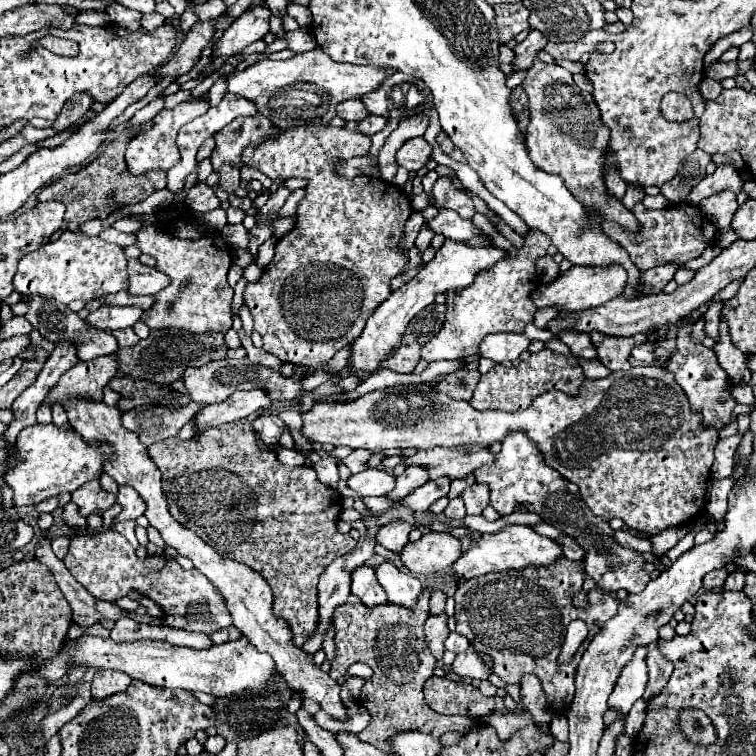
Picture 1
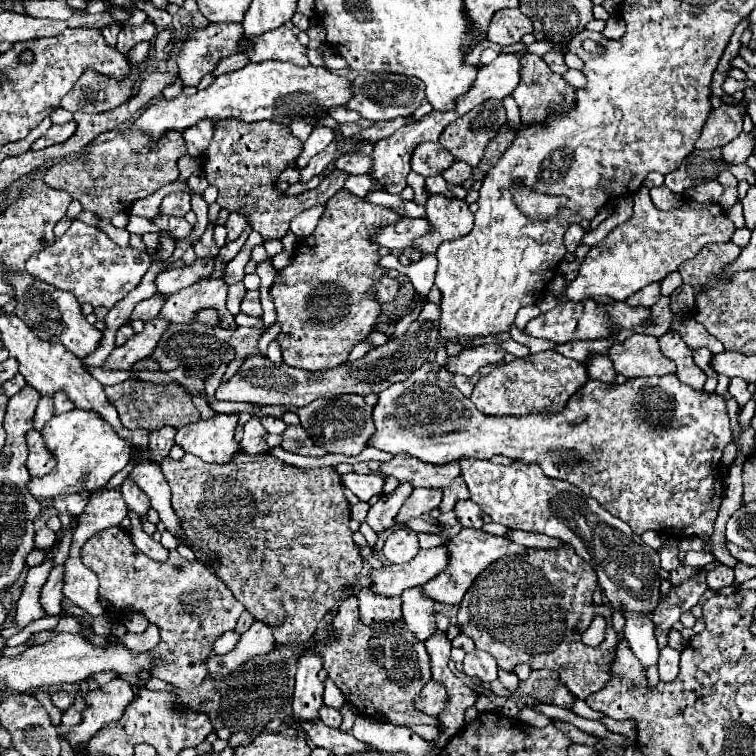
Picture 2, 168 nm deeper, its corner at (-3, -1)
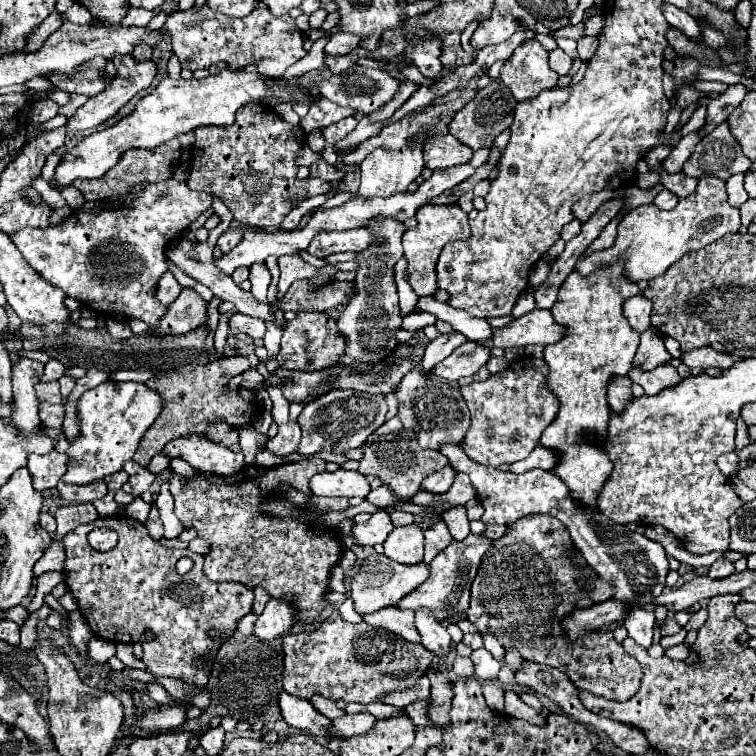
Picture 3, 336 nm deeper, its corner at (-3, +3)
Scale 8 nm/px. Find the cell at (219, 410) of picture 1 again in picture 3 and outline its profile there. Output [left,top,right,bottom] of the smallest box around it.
[162,438,244,476]

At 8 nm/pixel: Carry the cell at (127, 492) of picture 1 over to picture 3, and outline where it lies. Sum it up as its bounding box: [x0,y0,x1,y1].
[124,460,156,496]

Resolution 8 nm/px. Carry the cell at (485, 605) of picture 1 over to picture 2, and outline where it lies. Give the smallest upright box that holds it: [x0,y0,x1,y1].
[458,544,618,698]

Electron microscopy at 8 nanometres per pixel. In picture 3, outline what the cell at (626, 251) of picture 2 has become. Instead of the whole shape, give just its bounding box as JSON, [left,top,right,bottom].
[576,176,740,282]

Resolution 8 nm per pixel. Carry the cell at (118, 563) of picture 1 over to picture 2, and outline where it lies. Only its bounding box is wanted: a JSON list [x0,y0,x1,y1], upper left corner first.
[80,528,244,690]

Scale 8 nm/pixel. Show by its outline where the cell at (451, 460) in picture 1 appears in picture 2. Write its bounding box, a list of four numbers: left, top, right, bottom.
[380,454,460,490]

